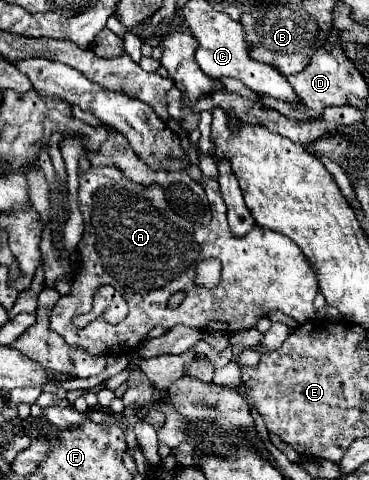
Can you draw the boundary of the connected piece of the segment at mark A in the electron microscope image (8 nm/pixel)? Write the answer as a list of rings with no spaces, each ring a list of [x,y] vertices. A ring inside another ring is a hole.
[[[91,166],[89,170],[79,170],[79,212],[83,216],[83,238],[79,242],[79,256],[81,256],[81,270],[71,282],[71,290],[67,296],[59,298],[51,312],[51,328],[63,336],[63,340],[71,348],[81,348],[91,356],[109,356],[109,354],[125,354],[135,350],[149,334],[151,328],[163,326],[173,328],[177,324],[199,328],[199,330],[213,330],[213,332],[237,332],[253,328],[255,322],[275,310],[285,312],[287,316],[295,318],[299,324],[305,320],[315,318],[313,298],[317,294],[317,280],[315,272],[311,272],[303,252],[293,244],[287,236],[263,230],[259,226],[253,226],[251,232],[245,236],[235,236],[229,230],[227,216],[225,216],[225,202],[221,200],[217,178],[201,176],[199,184],[205,188],[209,196],[209,208],[211,208],[211,224],[209,226],[197,226],[197,224],[183,224],[183,218],[173,212],[169,202],[165,200],[165,194],[159,186],[141,186],[125,178],[125,174],[115,166]],[[217,258],[221,262],[221,282],[213,290],[205,290],[193,282],[195,268],[201,260]],[[101,284],[111,284],[129,304],[129,316],[119,324],[109,324],[103,318],[97,318],[85,328],[75,328],[71,324],[71,318],[77,314],[91,312],[93,294]],[[185,290],[187,298],[177,310],[167,310],[167,300],[171,294]]]

